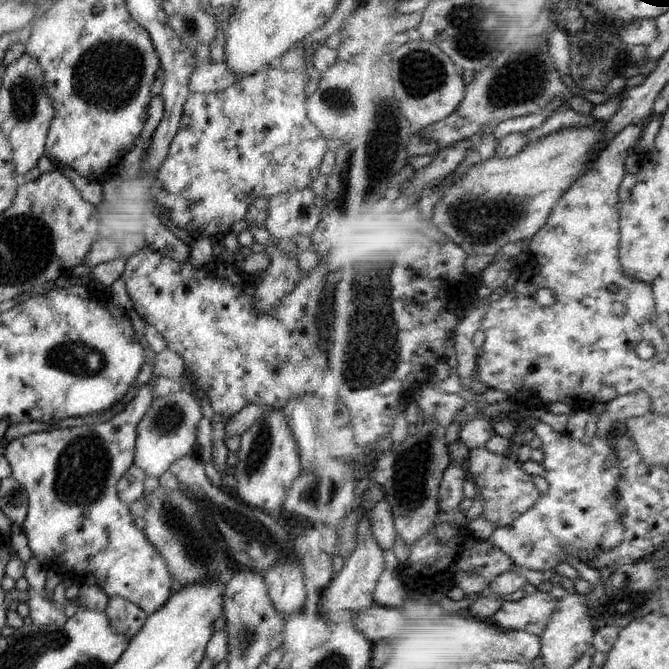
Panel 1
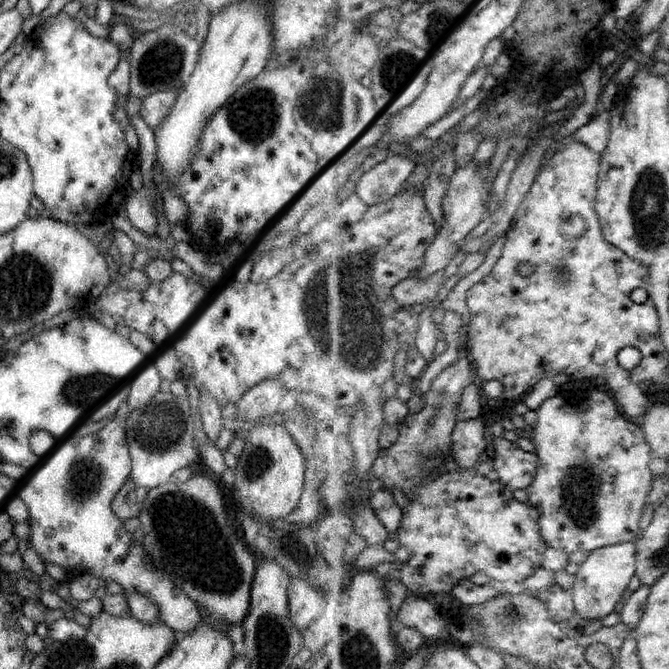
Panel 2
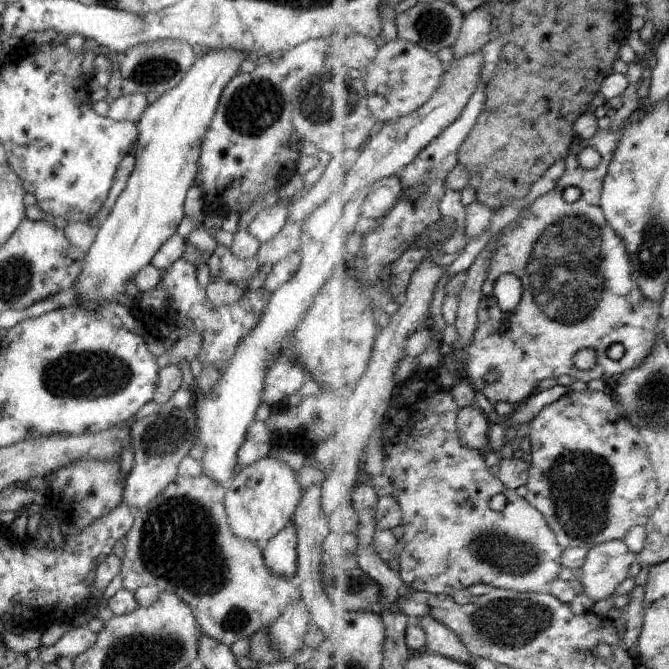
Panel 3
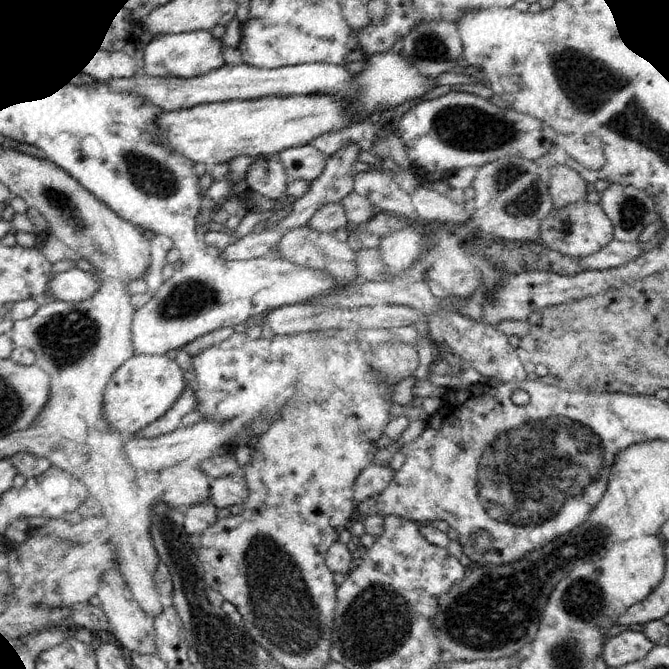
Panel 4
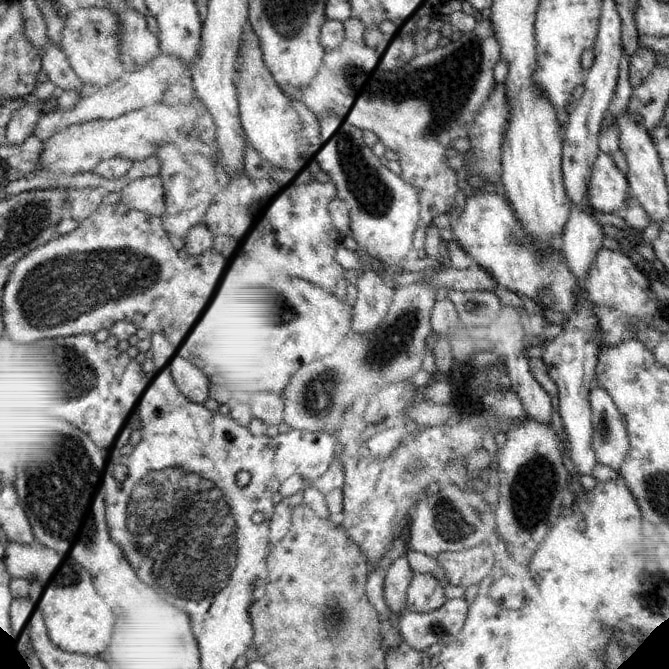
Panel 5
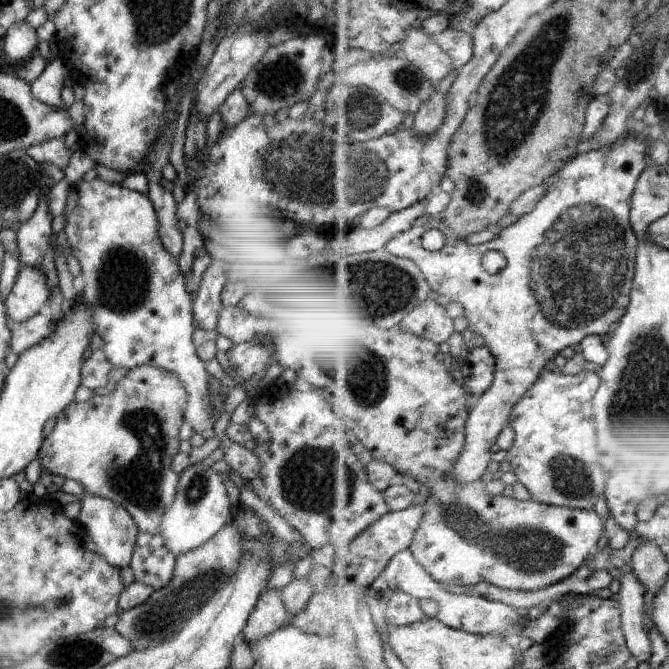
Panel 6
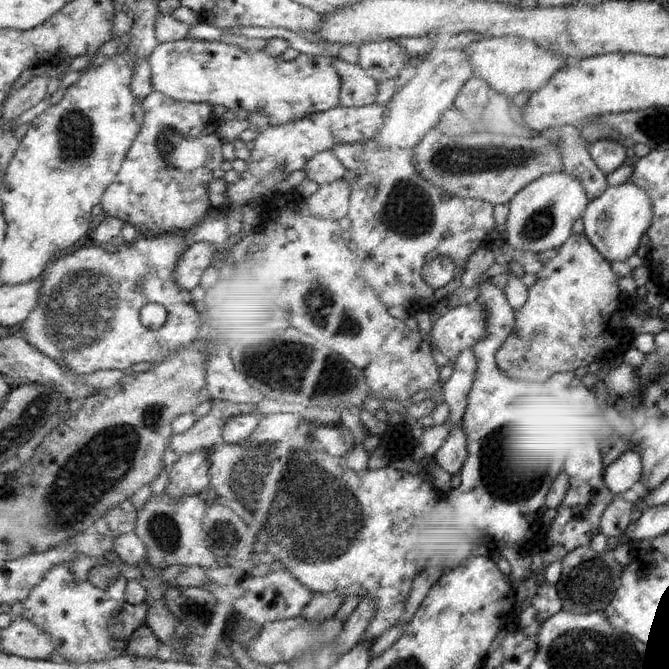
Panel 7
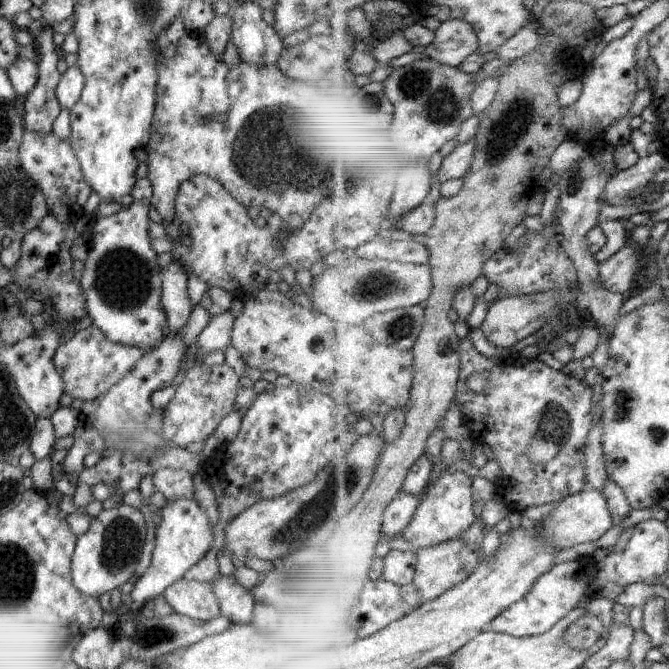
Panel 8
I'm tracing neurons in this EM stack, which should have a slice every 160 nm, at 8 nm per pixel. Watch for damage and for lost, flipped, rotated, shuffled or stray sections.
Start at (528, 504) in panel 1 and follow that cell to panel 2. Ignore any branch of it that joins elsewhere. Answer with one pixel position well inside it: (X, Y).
(517, 469)

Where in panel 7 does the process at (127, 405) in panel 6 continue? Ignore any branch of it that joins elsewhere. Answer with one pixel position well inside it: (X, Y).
(574, 314)

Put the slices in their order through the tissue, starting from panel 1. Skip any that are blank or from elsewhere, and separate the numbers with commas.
1, 2, 3, 4, 5, 6, 7, 8

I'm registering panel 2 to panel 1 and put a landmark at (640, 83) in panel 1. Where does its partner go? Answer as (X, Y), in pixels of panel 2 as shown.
(604, 44)

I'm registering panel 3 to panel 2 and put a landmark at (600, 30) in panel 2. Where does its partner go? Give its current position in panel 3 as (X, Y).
(608, 38)

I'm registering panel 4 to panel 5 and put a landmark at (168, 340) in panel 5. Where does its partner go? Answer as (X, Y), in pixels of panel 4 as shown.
(339, 511)

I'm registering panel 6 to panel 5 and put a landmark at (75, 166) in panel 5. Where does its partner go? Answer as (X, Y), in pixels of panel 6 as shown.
(435, 635)

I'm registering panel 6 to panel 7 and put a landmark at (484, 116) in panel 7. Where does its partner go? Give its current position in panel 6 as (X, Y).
(274, 592)

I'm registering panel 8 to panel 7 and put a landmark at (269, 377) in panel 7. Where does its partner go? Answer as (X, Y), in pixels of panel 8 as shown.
(380, 271)

